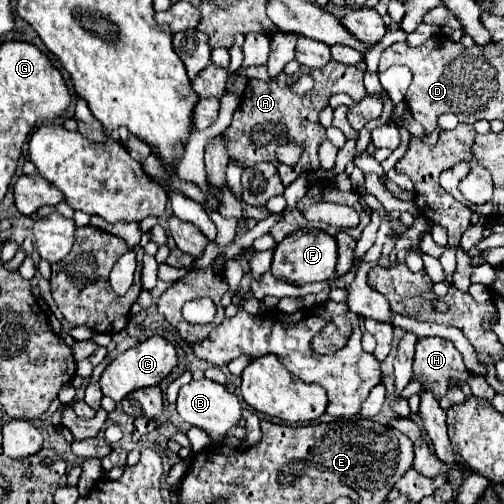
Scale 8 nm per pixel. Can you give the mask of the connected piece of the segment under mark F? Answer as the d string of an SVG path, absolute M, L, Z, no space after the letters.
M305 229L305 231L295 231L295 233L287 235L275 247L271 271L281 281L287 281L293 285L305 285L305 283L329 279L335 273L335 263L337 263L337 241L335 241L335 237L331 237L323 231Z

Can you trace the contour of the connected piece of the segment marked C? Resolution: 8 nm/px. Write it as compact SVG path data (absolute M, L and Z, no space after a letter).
M151 335L143 341L139 341L135 347L121 353L119 357L115 357L111 361L111 365L105 367L105 371L101 373L99 385L101 385L101 391L105 397L111 397L119 403L131 391L137 391L141 387L159 385L171 373L171 369L175 365L177 365L177 349L171 343L167 343L161 335Z

